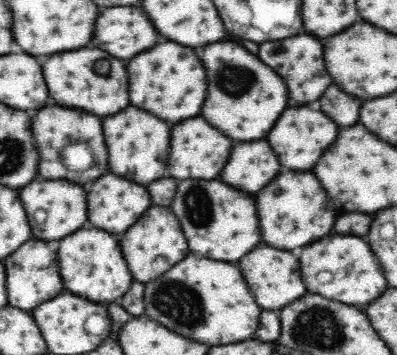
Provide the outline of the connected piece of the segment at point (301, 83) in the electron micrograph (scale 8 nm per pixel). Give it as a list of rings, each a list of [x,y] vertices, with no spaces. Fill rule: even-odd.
[[[293,36],[293,38],[285,38],[285,40],[275,40],[275,42],[263,42],[257,54],[259,54],[261,62],[265,62],[269,68],[273,68],[273,70],[277,70],[277,74],[281,74],[281,78],[285,80],[285,84],[289,88],[289,98],[299,104],[319,100],[321,94],[331,84],[331,78],[323,64],[323,44],[321,44],[321,40],[317,40],[313,36]]]

